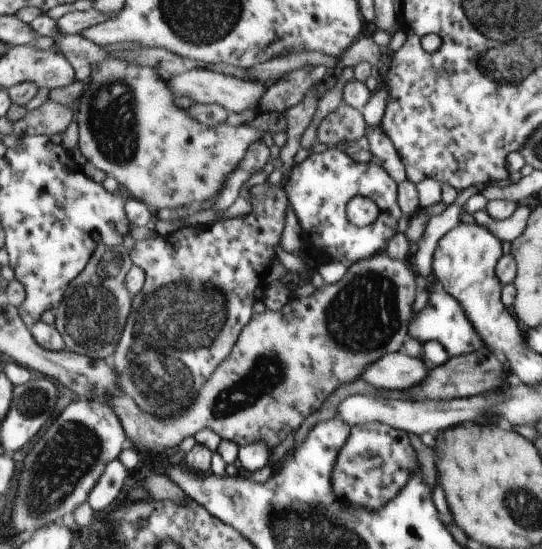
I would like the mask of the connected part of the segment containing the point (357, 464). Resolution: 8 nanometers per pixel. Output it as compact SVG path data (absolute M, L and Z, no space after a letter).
M376 421L353 425L331 472L333 490L337 492L337 498L349 500L355 506L363 504L375 512L393 500L405 486L409 474L413 474L415 466L415 451L409 444L406 432Z

